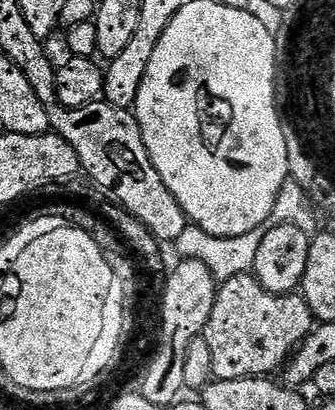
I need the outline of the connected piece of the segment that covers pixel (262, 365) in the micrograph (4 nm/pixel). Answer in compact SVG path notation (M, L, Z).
M249 272L228 278L217 286L215 305L207 321L205 336L211 352L213 376L219 381L242 380L245 377L274 375L294 356L299 345L316 328L316 318L308 307L306 298L301 295L269 293L258 278Z

